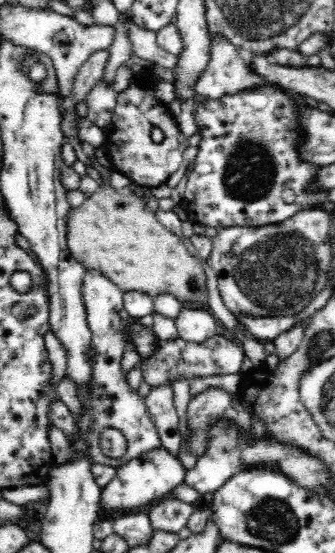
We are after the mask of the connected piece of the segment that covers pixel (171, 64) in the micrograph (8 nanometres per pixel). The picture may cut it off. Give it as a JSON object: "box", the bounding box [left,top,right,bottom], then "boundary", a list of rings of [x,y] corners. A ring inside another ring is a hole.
{"box":[128,21,178,71],"boundary":[[[129,21],[130,31],[128,33],[132,43],[134,57],[152,61],[157,65],[162,65],[164,69],[175,71],[178,68],[178,56],[172,55],[158,45],[156,32],[152,30],[142,30],[136,28],[136,24]]]}

